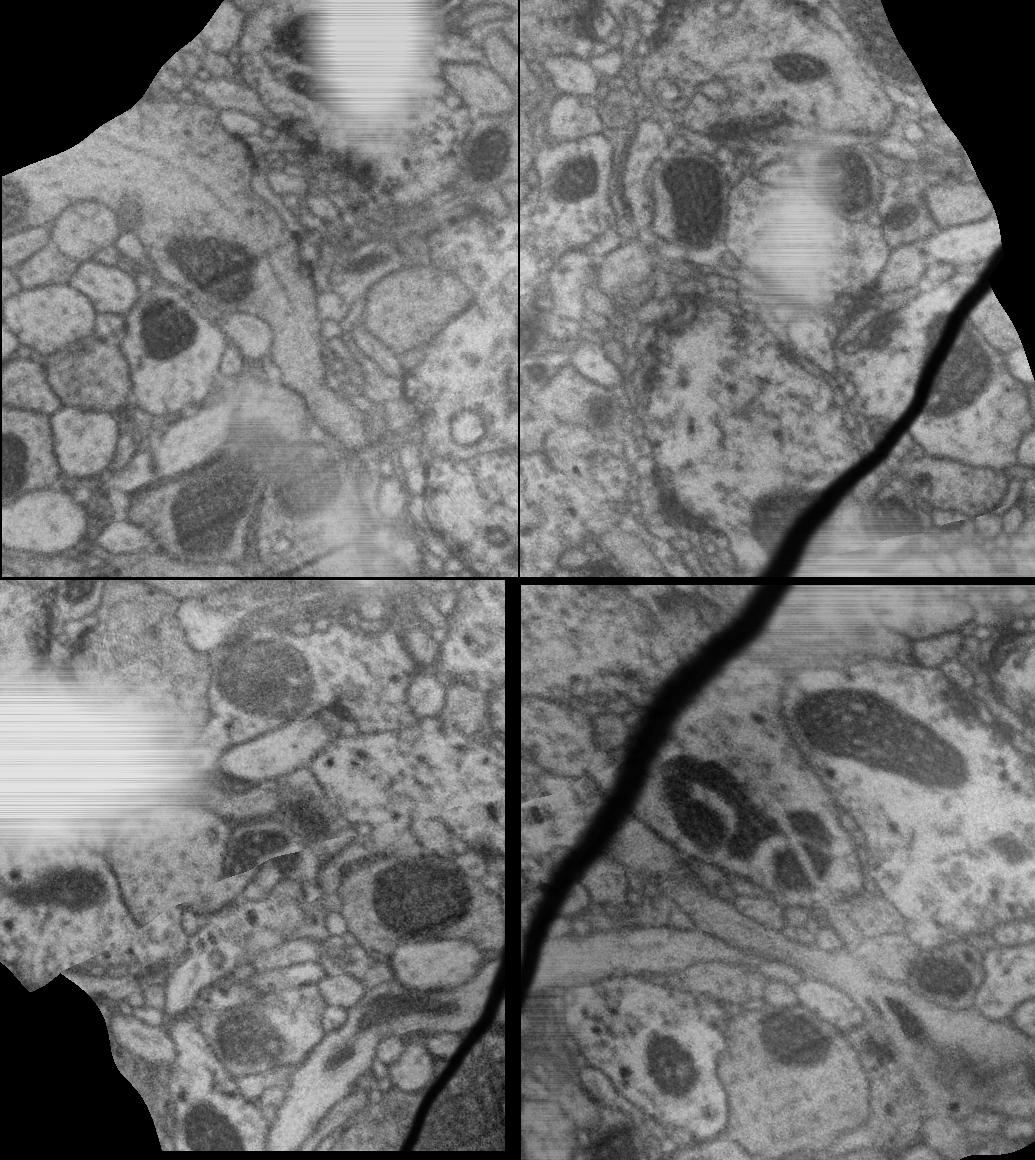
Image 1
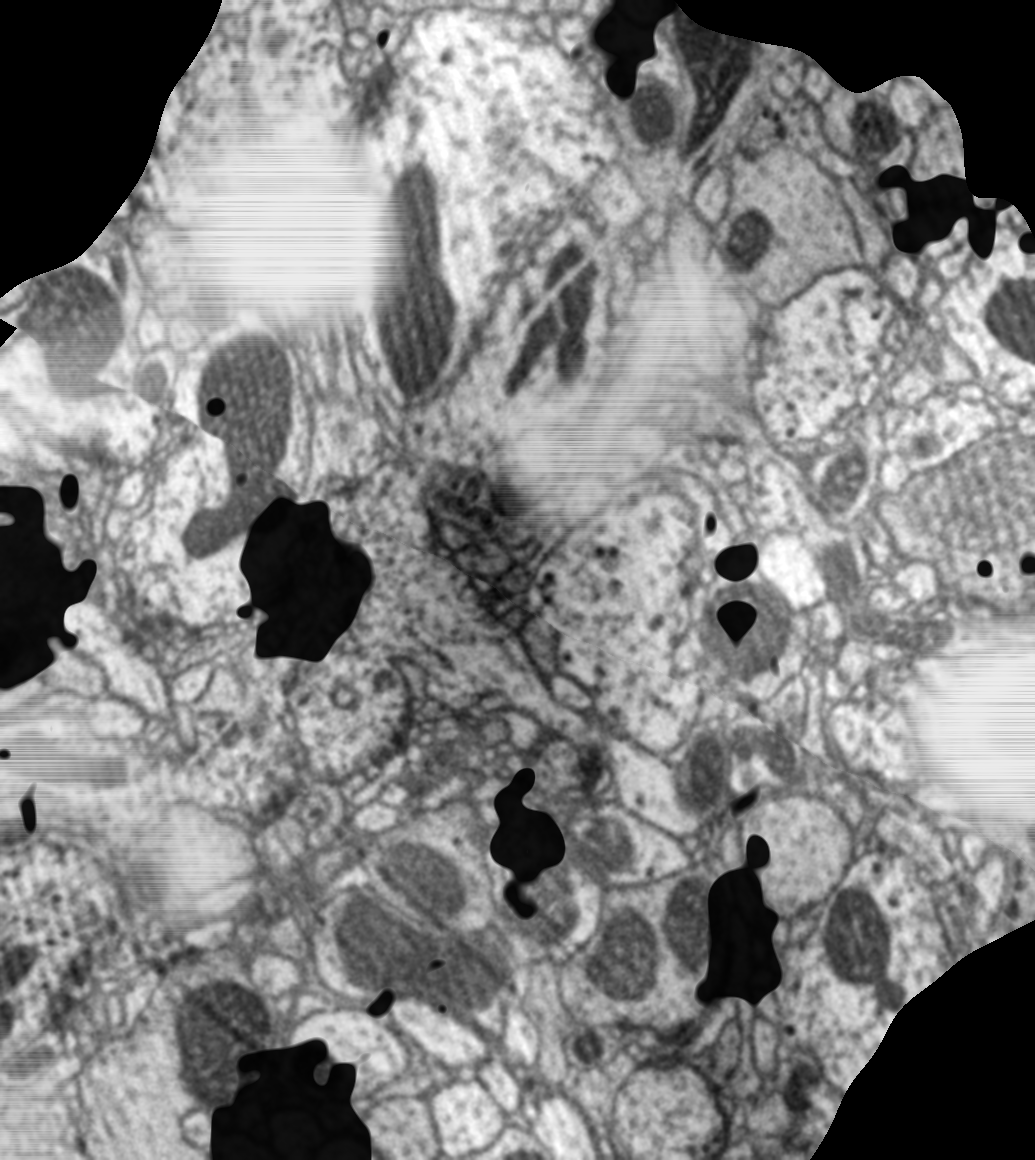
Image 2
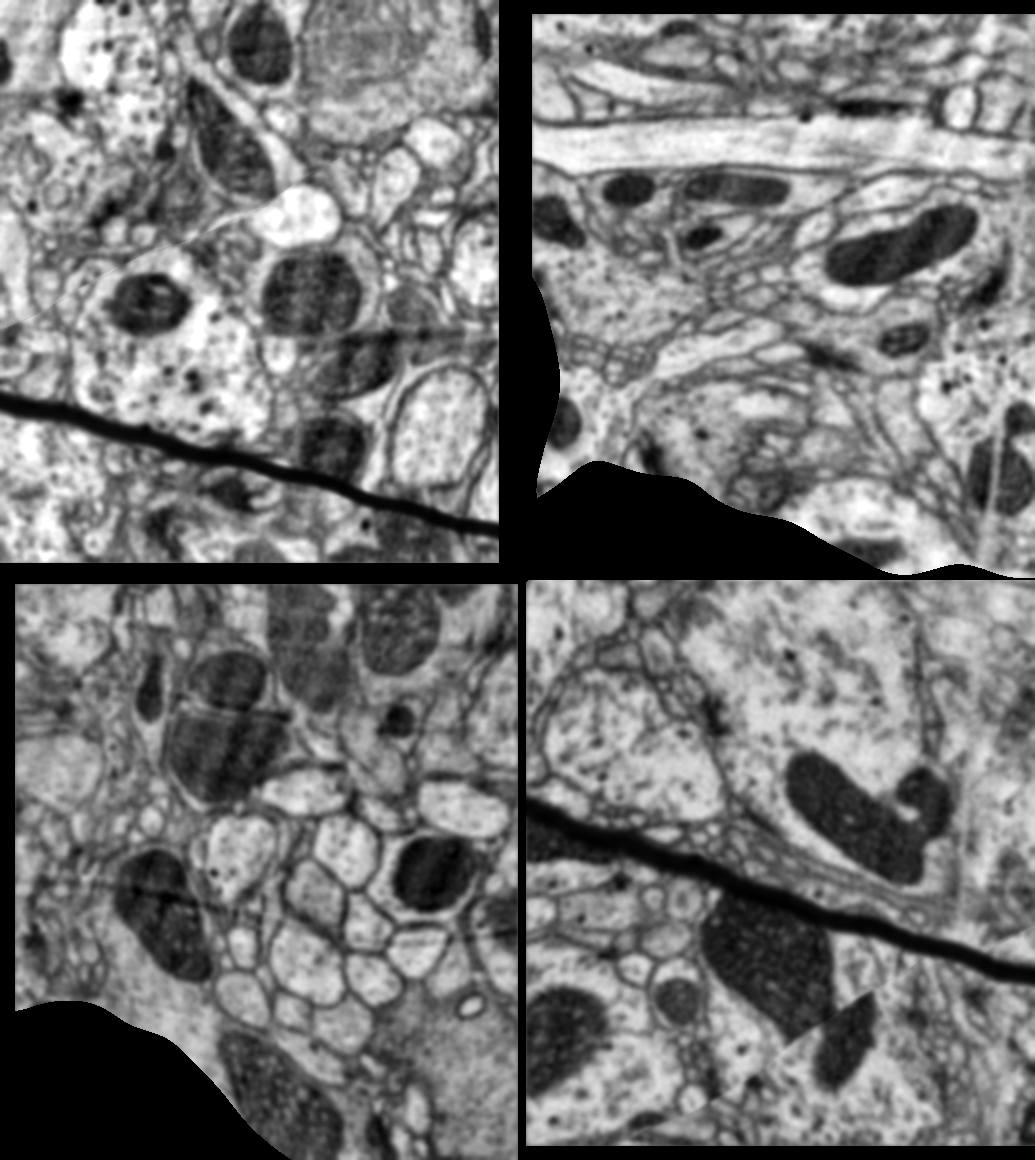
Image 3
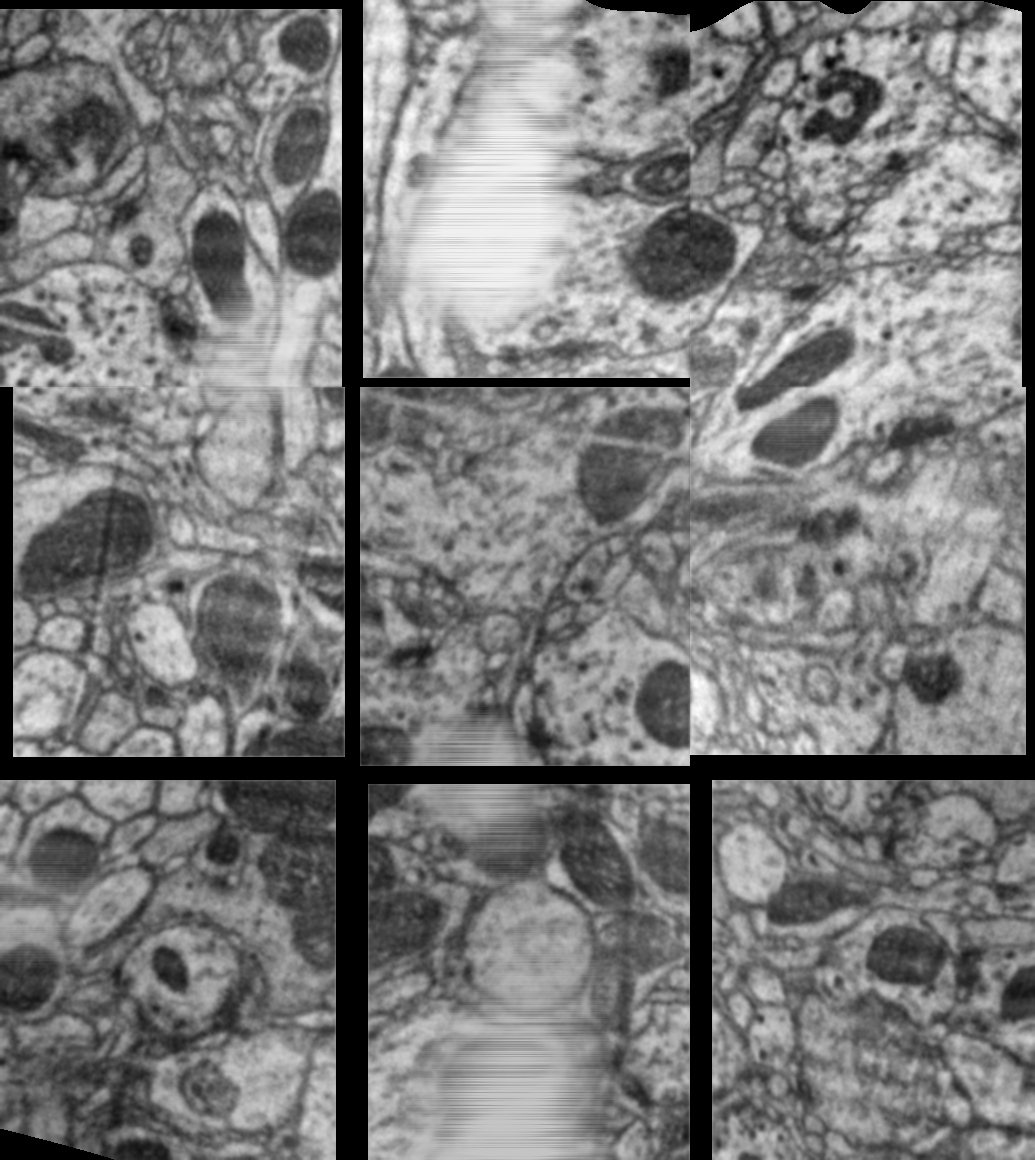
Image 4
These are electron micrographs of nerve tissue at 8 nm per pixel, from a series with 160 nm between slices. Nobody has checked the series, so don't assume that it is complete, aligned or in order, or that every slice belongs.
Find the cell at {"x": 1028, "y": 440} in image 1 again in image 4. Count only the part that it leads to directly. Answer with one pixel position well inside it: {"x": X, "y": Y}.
{"x": 780, "y": 76}

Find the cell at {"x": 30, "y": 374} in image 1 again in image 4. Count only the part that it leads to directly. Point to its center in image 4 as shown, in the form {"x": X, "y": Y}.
{"x": 38, "y": 791}

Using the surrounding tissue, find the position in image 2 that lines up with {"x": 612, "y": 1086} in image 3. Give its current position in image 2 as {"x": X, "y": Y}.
{"x": 104, "y": 423}

